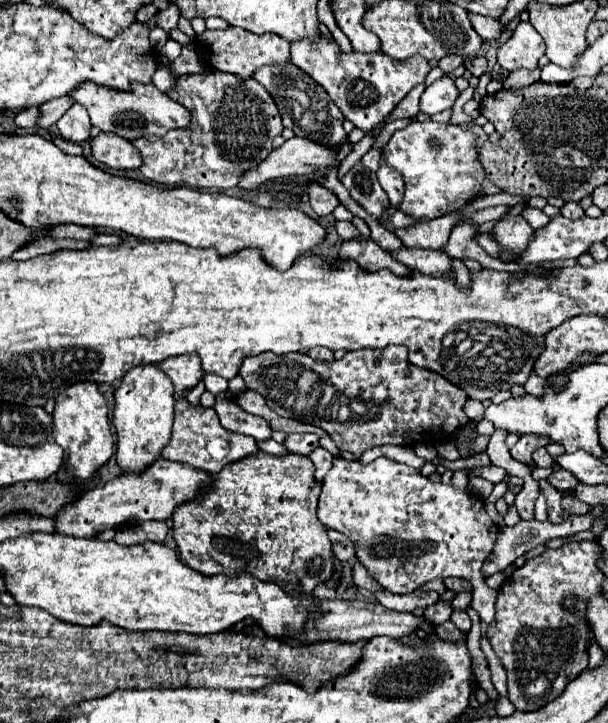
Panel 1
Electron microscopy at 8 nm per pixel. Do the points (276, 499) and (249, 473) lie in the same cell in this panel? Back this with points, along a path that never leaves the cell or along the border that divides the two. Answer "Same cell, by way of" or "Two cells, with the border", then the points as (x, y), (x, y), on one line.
Same cell, by way of (273, 484), (249, 480)

